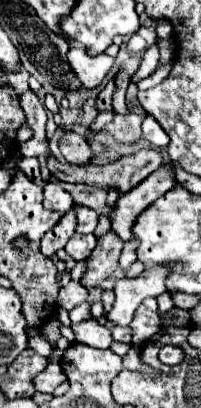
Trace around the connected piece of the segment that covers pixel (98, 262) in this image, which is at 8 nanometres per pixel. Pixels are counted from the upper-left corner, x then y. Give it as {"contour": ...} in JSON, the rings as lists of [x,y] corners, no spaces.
{"contour":[[[109,231],[103,239],[99,239],[97,249],[89,257],[89,267],[85,277],[81,279],[81,285],[93,287],[99,285],[103,279],[107,279],[113,273],[113,269],[117,269],[121,247],[123,243],[113,231]]]}

